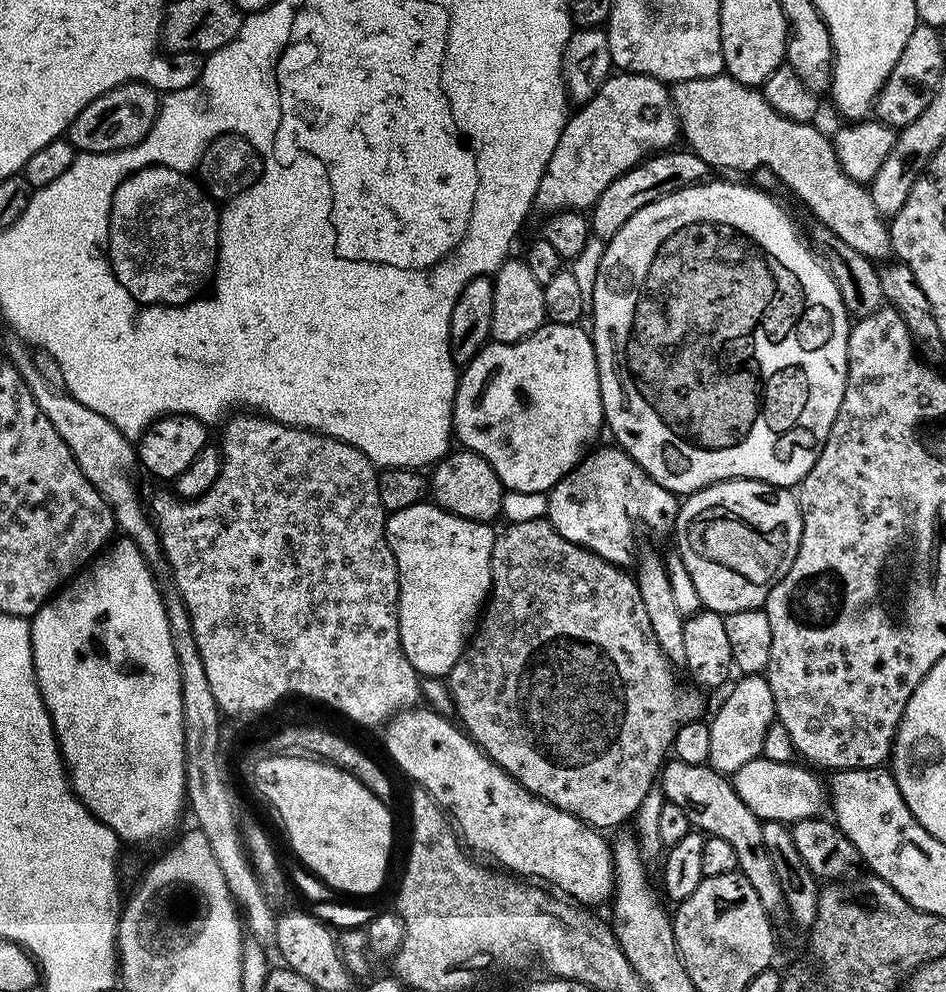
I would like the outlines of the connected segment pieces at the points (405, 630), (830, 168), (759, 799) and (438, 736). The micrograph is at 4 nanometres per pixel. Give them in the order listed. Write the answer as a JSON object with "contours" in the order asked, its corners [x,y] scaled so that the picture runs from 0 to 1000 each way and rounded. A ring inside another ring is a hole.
{"contours":[[[[457,506],[429,510],[409,521],[406,540],[423,580],[423,646],[433,671],[445,682],[473,683],[484,663],[492,660],[505,632],[520,595],[522,537],[516,532],[519,531],[515,527],[481,520]]],[[[768,75],[759,77],[752,77],[751,79],[729,79],[728,81],[716,81],[709,86],[708,92],[710,94],[710,106],[715,109],[715,118],[719,121],[719,132],[722,140],[727,140],[726,148],[735,153],[738,159],[742,159],[742,163],[746,163],[749,170],[757,171],[757,169],[775,169],[778,173],[789,173],[795,175],[799,169],[813,168],[814,171],[821,176],[826,186],[831,191],[834,190],[860,217],[864,218],[866,225],[876,230],[886,240],[894,244],[895,247],[901,248],[903,252],[907,252],[923,264],[930,264],[934,257],[940,257],[943,254],[943,239],[941,237],[940,227],[937,225],[936,219],[930,217],[929,212],[924,208],[922,203],[921,193],[914,186],[903,183],[890,171],[890,167],[884,158],[884,151],[879,148],[879,142],[874,136],[870,137],[862,128],[862,124],[855,123],[849,125],[842,121],[831,119],[827,115],[822,115],[822,111],[818,111],[818,107],[814,107],[814,103],[808,98],[807,92],[800,91],[798,88],[780,83],[776,78]]],[[[802,764],[793,767],[777,778],[776,786],[781,791],[783,799],[804,828],[820,827],[823,831],[838,832],[844,827],[857,827],[866,824],[873,815],[873,790],[862,782],[864,779],[857,773],[845,774],[841,768],[814,767]]],[[[450,712],[431,715],[415,722],[407,731],[406,748],[418,770],[433,785],[442,788],[441,791],[447,797],[455,799],[458,806],[478,824],[492,852],[504,864],[513,863],[507,865],[513,868],[521,867],[524,870],[521,872],[547,884],[561,885],[576,892],[585,891],[579,892],[585,896],[593,895],[588,897],[606,908],[638,907],[642,903],[644,906],[649,899],[647,856],[644,848],[638,848],[634,844],[637,842],[616,827],[587,815],[585,810],[578,810],[570,802],[556,797],[548,787],[542,786],[533,775],[526,773],[517,764],[516,759],[511,757],[483,729],[478,730],[474,724]]]]}

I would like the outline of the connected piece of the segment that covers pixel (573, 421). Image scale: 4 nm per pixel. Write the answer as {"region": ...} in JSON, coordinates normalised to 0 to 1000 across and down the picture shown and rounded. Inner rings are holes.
{"region":[[[576,325],[568,335],[554,340],[547,347],[517,345],[507,352],[506,357],[498,365],[489,368],[488,374],[485,376],[482,400],[478,403],[478,433],[481,443],[483,445],[486,443],[490,447],[487,449],[494,455],[504,456],[520,471],[522,478],[538,497],[572,496],[572,498],[578,498],[582,496],[586,489],[617,463],[623,453],[631,447],[629,444],[634,440],[634,430],[638,427],[638,399],[634,396],[634,371],[630,368],[630,351],[626,348],[625,341],[613,330],[612,326],[586,327]]]}

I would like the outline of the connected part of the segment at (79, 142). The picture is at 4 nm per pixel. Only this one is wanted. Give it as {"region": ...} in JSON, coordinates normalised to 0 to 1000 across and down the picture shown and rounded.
{"region":[[[151,83],[130,85],[112,95],[108,95],[104,99],[99,99],[99,103],[95,103],[95,107],[87,110],[78,119],[78,123],[72,126],[70,139],[79,147],[81,154],[124,153],[130,149],[141,149],[143,145],[150,143],[150,139],[156,137],[158,131],[161,130],[161,125],[165,122],[169,103],[170,98],[167,96],[165,90],[158,89]]]}

